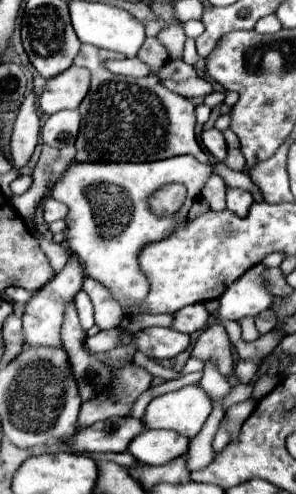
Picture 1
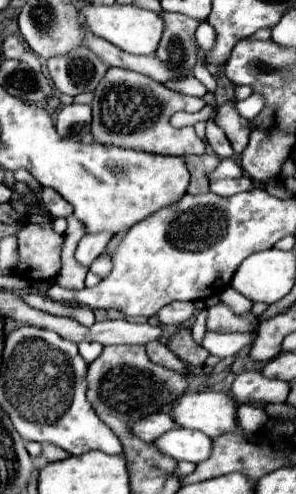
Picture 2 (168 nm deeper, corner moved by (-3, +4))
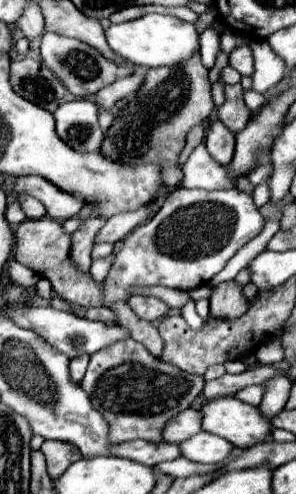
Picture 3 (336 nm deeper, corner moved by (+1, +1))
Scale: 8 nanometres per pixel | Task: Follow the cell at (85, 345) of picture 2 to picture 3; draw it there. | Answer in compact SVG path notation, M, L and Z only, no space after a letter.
M88 354L70 360L70 380L72 380L74 384L80 384L80 382L82 382L84 372L86 372L86 366L88 366L88 360L90 360Z

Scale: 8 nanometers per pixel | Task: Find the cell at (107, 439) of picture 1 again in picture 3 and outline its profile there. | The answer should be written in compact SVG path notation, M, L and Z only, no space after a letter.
M188 408L186 412L180 412L176 418L172 418L164 428L164 442L182 442L190 436L202 432L200 428L200 412L194 408Z

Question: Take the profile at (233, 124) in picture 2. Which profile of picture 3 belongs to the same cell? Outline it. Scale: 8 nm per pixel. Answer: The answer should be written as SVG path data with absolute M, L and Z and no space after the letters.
M228 84L226 86L226 102L218 108L218 118L228 124L228 128L236 134L240 132L248 120L250 120L250 110L244 104L244 90L240 84Z

